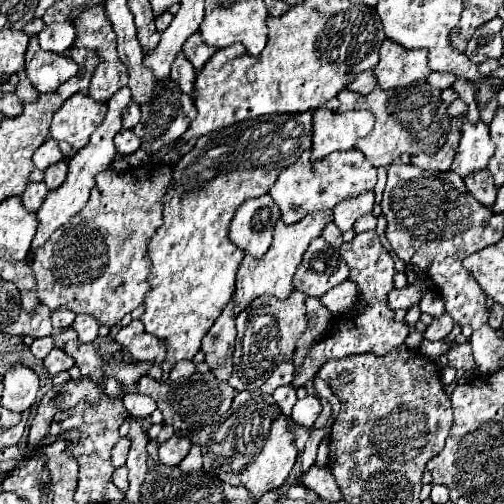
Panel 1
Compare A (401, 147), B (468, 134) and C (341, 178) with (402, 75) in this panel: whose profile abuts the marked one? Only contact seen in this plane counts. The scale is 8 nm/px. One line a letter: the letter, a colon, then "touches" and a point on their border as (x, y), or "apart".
A: touches (400, 86)
B: apart
C: apart

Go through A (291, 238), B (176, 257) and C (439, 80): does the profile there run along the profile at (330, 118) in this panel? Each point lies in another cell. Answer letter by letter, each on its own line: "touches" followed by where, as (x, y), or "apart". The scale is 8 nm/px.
A: apart
B: touches (311, 130)
C: apart

